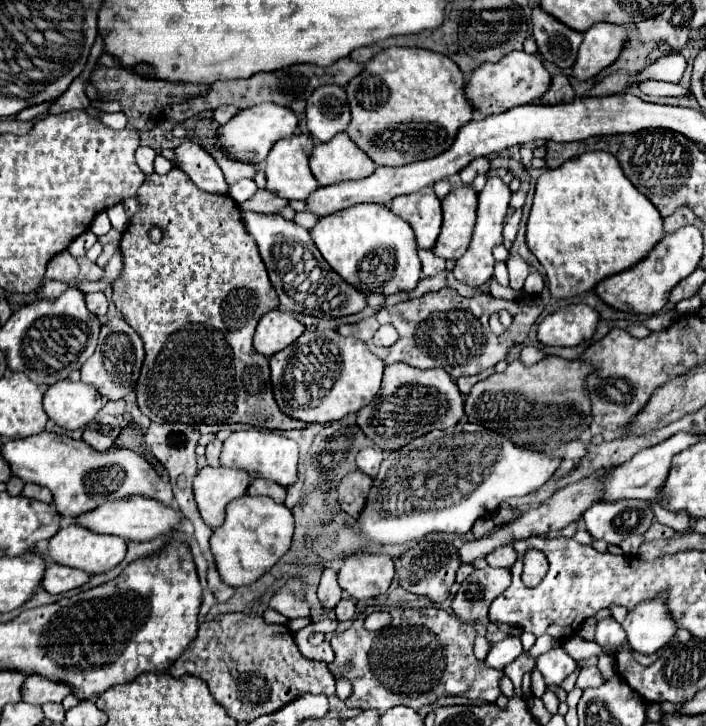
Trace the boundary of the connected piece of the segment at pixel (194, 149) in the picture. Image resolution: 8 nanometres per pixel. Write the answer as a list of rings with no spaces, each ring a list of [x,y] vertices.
[[[184,141],[184,147],[174,149],[174,165],[182,169],[206,193],[228,193],[228,183],[216,161],[196,143]]]

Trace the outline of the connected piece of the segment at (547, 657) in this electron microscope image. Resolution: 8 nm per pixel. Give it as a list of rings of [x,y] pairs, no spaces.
[[[558,647],[538,657],[536,669],[544,675],[548,687],[560,687],[560,683],[576,669],[576,661]]]

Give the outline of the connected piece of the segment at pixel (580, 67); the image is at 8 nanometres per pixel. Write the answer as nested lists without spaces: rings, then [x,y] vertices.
[[[596,23],[584,33],[584,41],[578,49],[576,63],[572,67],[574,77],[584,81],[600,73],[604,67],[616,61],[626,41],[626,31],[620,25]]]

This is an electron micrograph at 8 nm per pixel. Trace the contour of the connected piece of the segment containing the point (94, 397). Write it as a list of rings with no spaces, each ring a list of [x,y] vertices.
[[[58,381],[44,395],[44,411],[64,429],[86,427],[102,409],[102,397],[96,387],[82,381]]]

